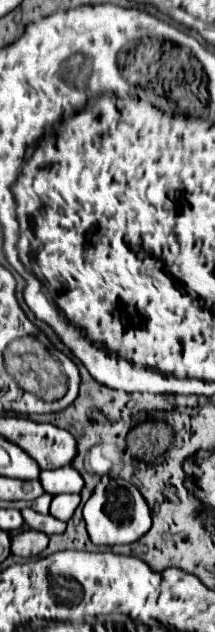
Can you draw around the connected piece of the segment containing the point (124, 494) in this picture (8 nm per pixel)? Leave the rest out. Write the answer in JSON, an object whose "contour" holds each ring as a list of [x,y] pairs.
{"contour":[[[108,474],[102,476],[100,484],[94,488],[90,500],[84,504],[84,522],[88,536],[94,544],[114,546],[114,544],[132,544],[142,538],[150,530],[150,508],[136,486],[122,478],[112,478]]]}

